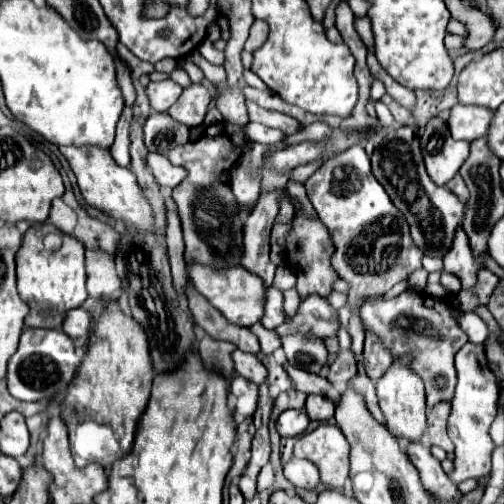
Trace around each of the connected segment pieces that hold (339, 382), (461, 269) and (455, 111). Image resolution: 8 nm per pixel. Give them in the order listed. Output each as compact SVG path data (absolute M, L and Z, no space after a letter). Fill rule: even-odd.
M340 351L336 361L328 367L328 381L338 389L344 391L346 383L358 373L356 359L352 359L352 351Z
M462 227L456 229L454 241L444 255L444 271L450 271L460 277L462 287L472 287L476 283L476 263L472 263L472 253L468 245L468 237Z
M454 105L450 111L448 127L454 139L474 141L488 135L488 127L494 119L494 111L476 105Z

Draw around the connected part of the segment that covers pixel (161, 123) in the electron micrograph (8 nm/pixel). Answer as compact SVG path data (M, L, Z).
M152 113L144 123L144 143L148 151L166 155L172 147L188 143L190 131L182 123L176 123L168 113Z

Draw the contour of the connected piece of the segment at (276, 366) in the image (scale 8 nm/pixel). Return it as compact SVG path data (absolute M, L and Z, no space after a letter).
M260 353L258 359L260 359L260 363L268 369L268 377L266 377L266 383L268 383L268 385L278 385L280 391L288 391L288 389L292 389L292 381L288 379L286 371L282 369L282 365L280 365L272 355L264 355L264 353Z

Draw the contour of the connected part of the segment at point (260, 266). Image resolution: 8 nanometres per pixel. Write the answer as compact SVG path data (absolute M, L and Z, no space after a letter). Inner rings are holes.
M274 191L262 195L254 207L254 211L244 221L244 249L240 257L240 265L258 275L264 281L264 287L270 287L274 281L276 265L270 261L270 229L278 215L278 199L282 191Z

